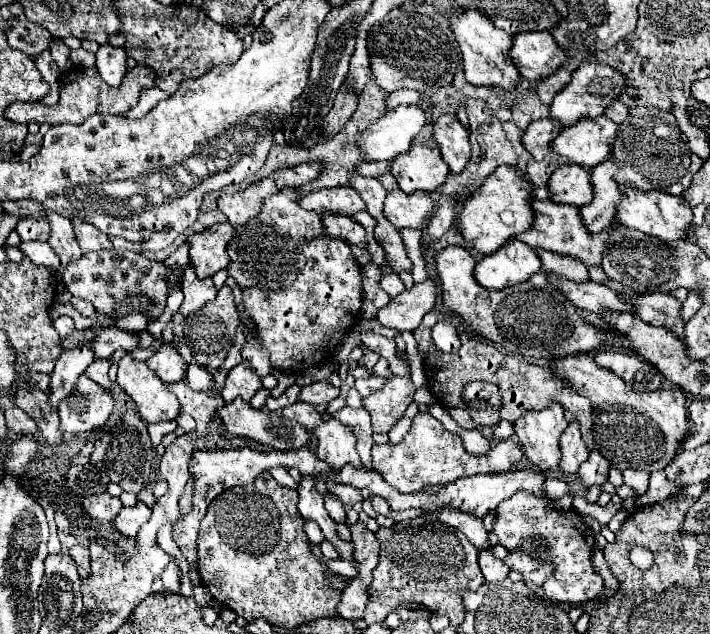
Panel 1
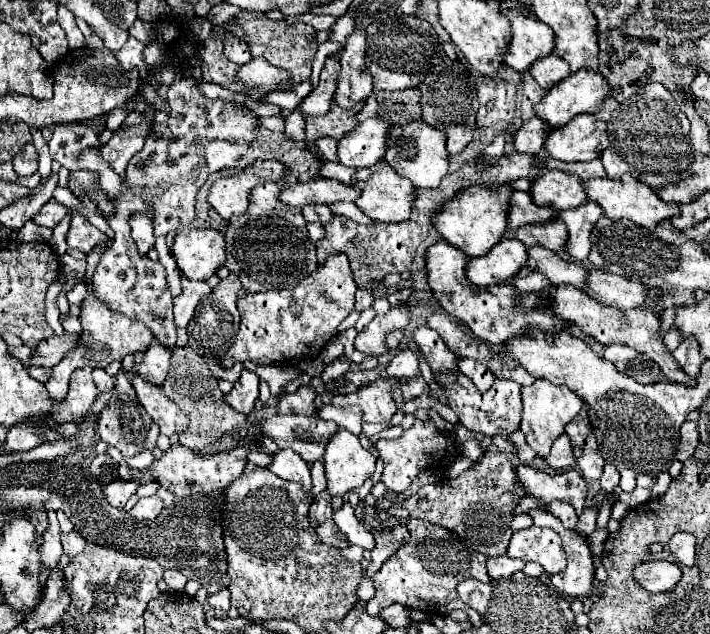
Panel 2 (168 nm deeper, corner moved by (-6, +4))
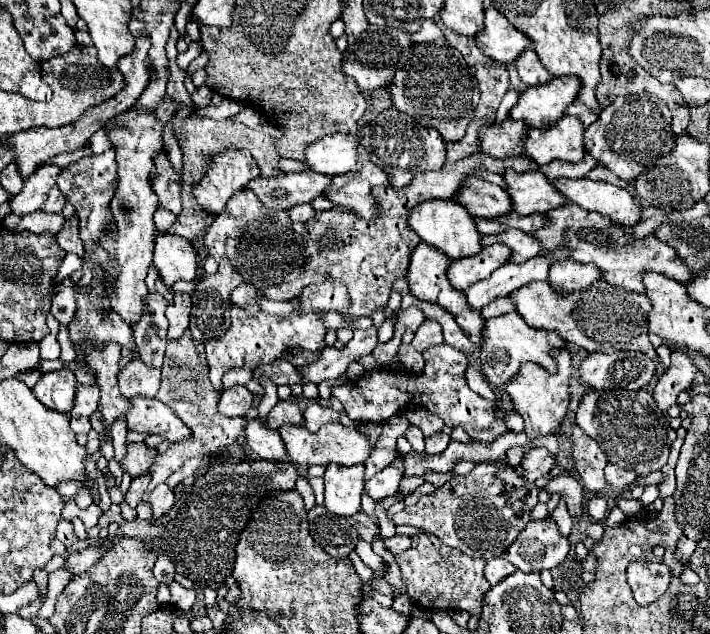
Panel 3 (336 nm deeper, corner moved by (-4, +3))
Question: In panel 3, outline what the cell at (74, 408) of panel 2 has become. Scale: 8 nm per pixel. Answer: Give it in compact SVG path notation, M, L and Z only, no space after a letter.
M61 368L55 372L43 374L41 382L33 388L33 394L51 410L69 414L75 404L75 392L77 392L77 378L69 368Z

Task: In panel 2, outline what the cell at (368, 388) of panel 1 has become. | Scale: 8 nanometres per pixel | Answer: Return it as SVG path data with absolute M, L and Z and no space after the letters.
M411 349L401 351L397 357L393 357L391 365L387 367L387 373L391 377L397 377L397 379L401 379L401 377L415 377L419 373L419 369L417 369L417 363L419 363L417 355L419 355L419 351L411 351Z

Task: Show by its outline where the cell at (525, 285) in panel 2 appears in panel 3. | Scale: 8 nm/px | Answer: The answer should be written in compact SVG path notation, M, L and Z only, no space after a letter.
M503 296L503 298L497 298L491 304L487 304L481 312L485 318L491 318L491 316L499 316L499 314L509 314L511 310L515 310L515 302L509 296Z

